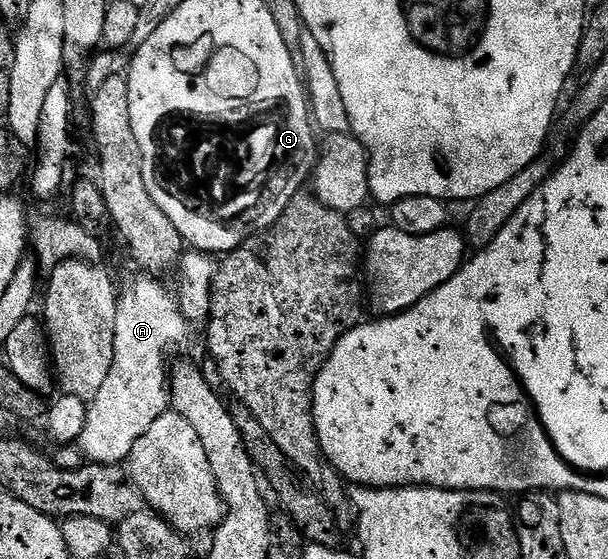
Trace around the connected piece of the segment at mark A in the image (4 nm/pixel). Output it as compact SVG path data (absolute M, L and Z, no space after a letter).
M196 252L184 253L179 260L179 298L169 287L155 276L139 276L136 282L122 287L118 295L117 324L113 336L113 368L109 368L109 376L105 376L105 384L101 384L101 392L90 399L87 407L85 428L78 440L78 447L88 463L101 466L118 466L126 463L133 452L133 444L149 432L153 420L157 420L169 410L169 361L167 353L174 346L179 346L187 338L191 326L187 322L206 323L211 314L211 286L215 283L217 262L212 255Z

